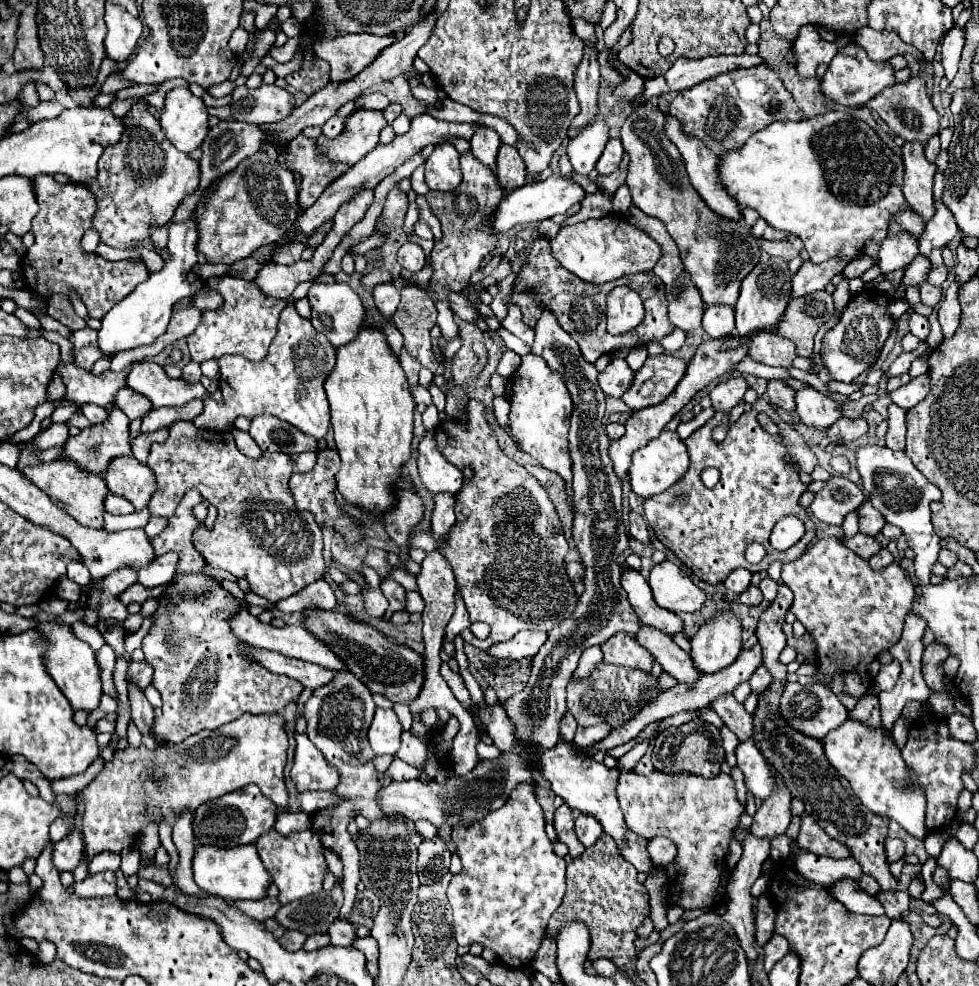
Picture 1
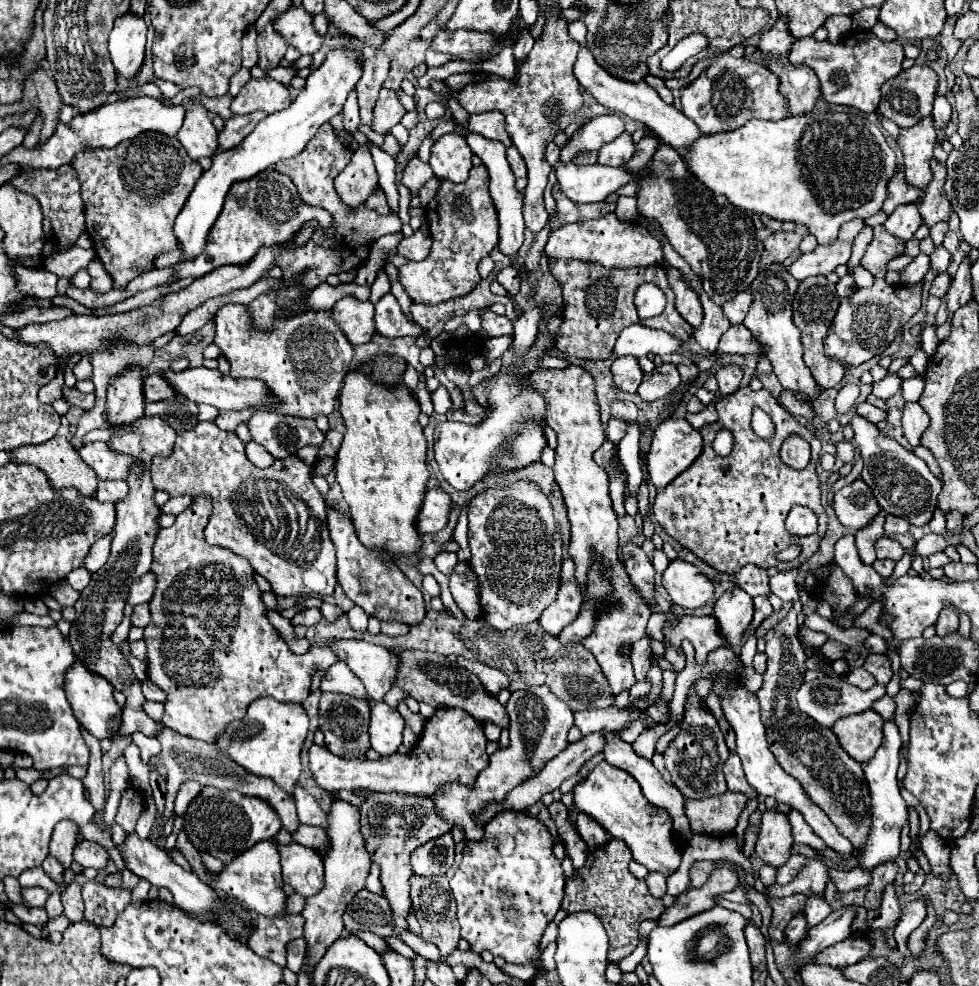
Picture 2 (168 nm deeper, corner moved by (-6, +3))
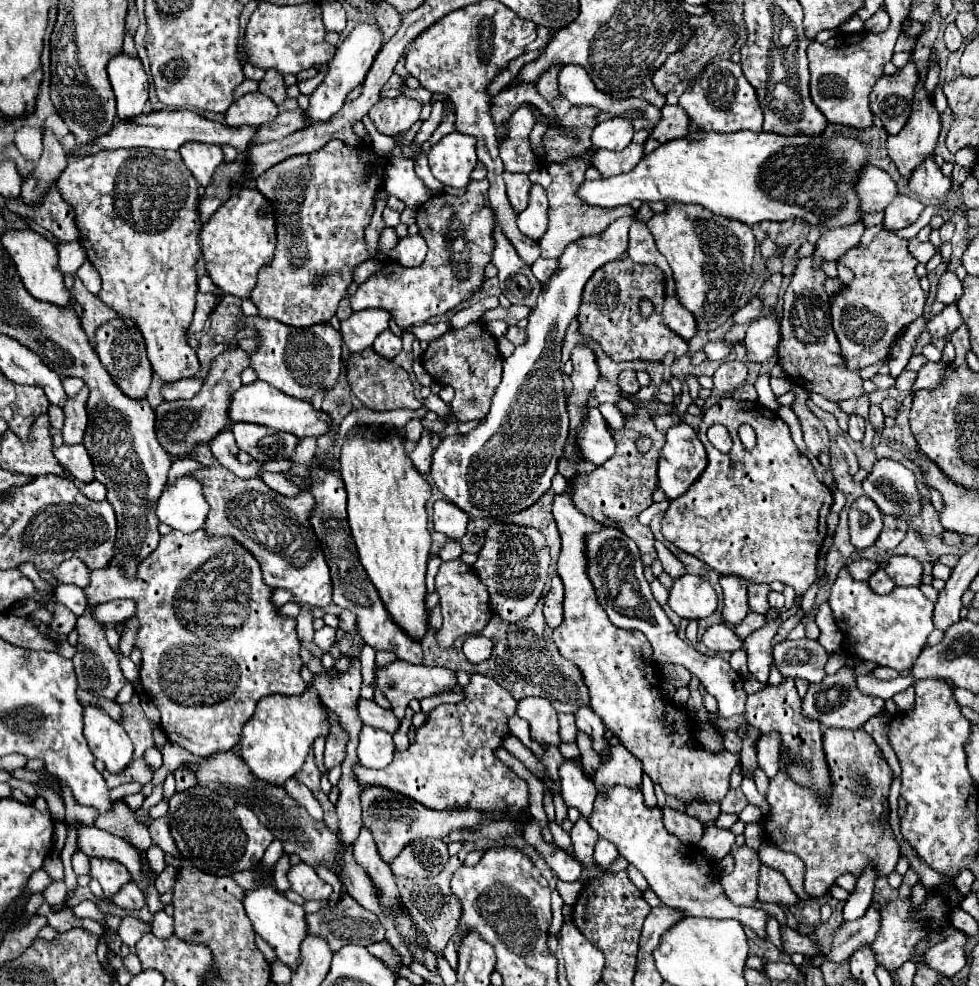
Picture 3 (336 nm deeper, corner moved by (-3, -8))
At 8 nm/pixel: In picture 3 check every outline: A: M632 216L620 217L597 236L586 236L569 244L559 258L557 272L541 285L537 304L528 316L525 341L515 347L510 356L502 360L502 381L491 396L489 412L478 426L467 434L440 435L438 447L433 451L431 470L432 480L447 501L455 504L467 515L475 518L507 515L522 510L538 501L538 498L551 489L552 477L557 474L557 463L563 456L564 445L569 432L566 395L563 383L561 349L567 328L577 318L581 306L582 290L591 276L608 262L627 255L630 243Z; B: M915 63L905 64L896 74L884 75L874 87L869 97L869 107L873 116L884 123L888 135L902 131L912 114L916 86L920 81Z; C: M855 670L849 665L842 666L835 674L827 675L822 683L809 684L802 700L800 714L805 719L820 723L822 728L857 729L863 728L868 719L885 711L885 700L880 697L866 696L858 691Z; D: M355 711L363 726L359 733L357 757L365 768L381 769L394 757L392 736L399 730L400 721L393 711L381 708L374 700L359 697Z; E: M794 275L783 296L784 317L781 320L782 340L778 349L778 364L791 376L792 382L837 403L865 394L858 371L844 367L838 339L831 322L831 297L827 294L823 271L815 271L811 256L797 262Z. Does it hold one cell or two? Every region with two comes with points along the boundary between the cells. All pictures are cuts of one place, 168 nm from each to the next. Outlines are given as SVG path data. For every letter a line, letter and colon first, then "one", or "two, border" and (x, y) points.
A: one
B: one
C: one
D: two, border (363, 725), (369, 724), (375, 727), (382, 727), (393, 734)
E: one

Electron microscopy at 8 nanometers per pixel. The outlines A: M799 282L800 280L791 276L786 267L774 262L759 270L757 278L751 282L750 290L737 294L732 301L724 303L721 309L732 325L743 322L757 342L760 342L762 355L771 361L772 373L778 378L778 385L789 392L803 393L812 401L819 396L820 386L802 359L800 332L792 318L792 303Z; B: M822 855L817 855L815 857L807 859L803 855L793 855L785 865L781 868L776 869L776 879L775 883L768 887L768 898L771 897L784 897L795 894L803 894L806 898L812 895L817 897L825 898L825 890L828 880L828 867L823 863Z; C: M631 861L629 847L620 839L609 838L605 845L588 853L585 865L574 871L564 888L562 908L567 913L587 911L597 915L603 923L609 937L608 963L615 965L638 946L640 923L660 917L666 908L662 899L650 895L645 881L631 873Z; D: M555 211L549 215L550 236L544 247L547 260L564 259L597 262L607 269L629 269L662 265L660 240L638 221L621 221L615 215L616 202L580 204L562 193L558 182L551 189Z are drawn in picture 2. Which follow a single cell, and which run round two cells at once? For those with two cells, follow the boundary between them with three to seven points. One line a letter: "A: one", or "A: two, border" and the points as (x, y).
A: two, border (750, 290), (753, 299), (743, 321)
B: two, border (807, 859), (791, 880), (784, 884), (776, 882)
C: one
D: two, border (614, 212), (607, 212), (598, 218), (565, 224), (550, 232)

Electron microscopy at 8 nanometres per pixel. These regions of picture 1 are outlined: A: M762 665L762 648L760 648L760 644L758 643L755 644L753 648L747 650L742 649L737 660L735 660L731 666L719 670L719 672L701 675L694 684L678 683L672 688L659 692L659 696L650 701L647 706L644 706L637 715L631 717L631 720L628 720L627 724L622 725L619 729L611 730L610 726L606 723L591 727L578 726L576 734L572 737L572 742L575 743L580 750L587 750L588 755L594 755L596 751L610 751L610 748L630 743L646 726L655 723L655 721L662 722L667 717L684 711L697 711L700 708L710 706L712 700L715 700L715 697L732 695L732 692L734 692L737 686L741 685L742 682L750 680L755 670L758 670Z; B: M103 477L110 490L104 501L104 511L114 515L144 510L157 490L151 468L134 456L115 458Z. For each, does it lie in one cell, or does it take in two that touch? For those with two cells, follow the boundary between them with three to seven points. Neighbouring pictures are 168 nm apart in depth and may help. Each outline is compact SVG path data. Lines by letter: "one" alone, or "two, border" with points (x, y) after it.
A: two, border (611, 730), (599, 740), (587, 750)
B: two, border (110, 493), (114, 492), (124, 497), (135, 510)

